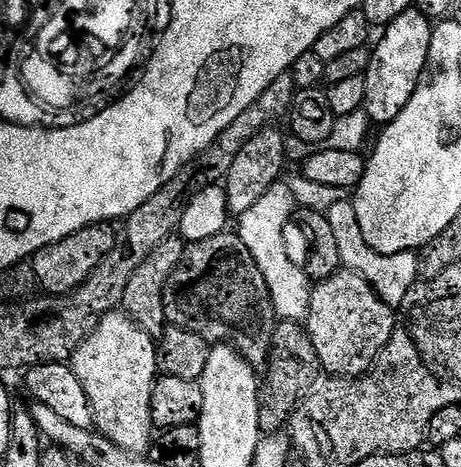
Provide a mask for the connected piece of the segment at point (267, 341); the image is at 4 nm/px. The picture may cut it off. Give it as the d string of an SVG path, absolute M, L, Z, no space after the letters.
M240 236L235 238L235 279L197 279L197 277L173 277L169 286L169 314L164 320L172 328L186 329L199 335L210 346L232 343L242 357L268 358L273 348L273 333L279 318L267 283Z

